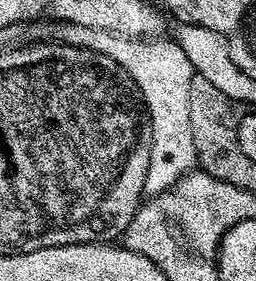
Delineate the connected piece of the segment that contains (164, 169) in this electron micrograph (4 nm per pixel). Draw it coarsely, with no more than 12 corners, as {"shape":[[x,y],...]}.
{"shape":[[64,23],[58,42],[115,59],[151,127],[146,194],[197,165],[191,59],[174,40]]}

